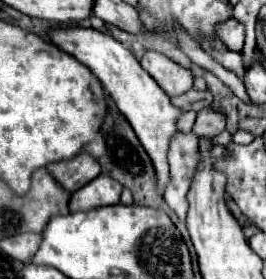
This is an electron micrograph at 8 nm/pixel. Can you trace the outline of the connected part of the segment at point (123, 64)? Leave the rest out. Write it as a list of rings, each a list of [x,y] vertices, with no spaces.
[[[69,27],[69,29],[51,29],[51,31],[47,31],[47,35],[59,49],[63,49],[65,53],[73,55],[77,61],[87,65],[93,71],[93,75],[103,83],[103,89],[117,103],[119,111],[127,117],[127,121],[135,129],[141,145],[153,159],[157,179],[159,179],[159,191],[163,193],[165,185],[169,183],[169,165],[167,165],[169,139],[177,133],[175,121],[181,115],[181,111],[171,105],[165,91],[139,65],[139,61],[133,57],[133,53],[123,43],[113,39],[109,33],[103,33],[99,29]]]

